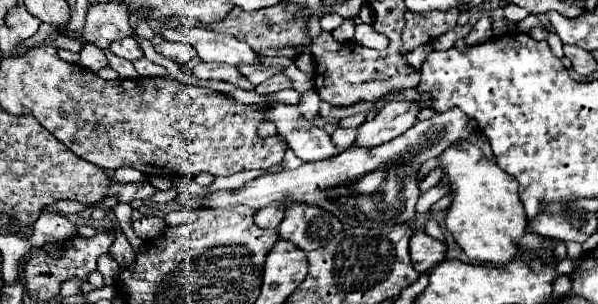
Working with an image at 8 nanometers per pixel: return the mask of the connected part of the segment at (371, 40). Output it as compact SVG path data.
M356 24L356 42L364 44L368 48L386 48L388 46L388 38L380 36L370 24Z

